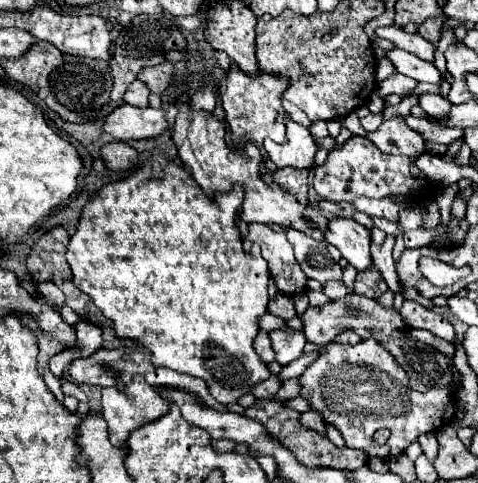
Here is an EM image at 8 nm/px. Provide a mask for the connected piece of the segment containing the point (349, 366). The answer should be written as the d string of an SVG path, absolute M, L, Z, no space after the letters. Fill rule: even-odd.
M409 330L409 338L431 346L435 352L443 354L449 360L453 372L453 382L449 386L433 388L425 394L411 390L405 370L375 338L361 340L355 346L337 346L333 342L327 344L321 350L321 356L311 366L307 366L307 370L299 378L301 396L309 400L311 408L319 410L325 422L341 430L349 448L367 450L371 458L401 456L405 448L419 436L437 432L437 428L449 424L449 420L455 416L455 394L461 390L461 372L453 364L455 346L451 342L435 338L435 334L425 330ZM379 428L391 430L391 438L385 446L377 446L371 438Z

